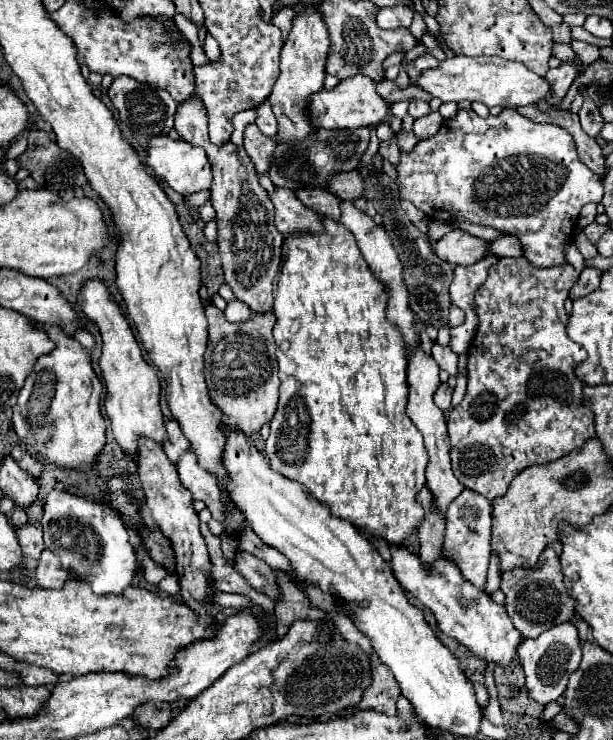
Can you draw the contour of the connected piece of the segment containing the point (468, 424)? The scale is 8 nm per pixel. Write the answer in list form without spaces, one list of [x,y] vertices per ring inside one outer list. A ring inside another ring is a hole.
[[[498,258],[498,262],[488,268],[488,278],[478,288],[478,292],[474,296],[478,328],[476,328],[476,336],[474,336],[474,340],[470,344],[470,350],[468,350],[468,392],[466,392],[462,404],[452,408],[450,414],[448,414],[448,436],[450,436],[450,442],[452,442],[450,458],[452,458],[454,476],[460,480],[460,484],[464,488],[470,488],[470,490],[482,494],[490,502],[504,496],[508,492],[508,486],[514,480],[514,476],[520,474],[524,468],[534,466],[534,464],[548,464],[552,460],[558,460],[558,458],[570,454],[574,448],[582,446],[588,438],[596,436],[594,416],[592,416],[590,408],[586,408],[582,404],[582,380],[574,372],[576,364],[580,364],[586,358],[586,350],[582,346],[578,346],[576,342],[572,342],[568,338],[568,334],[566,334],[568,314],[564,310],[564,302],[568,298],[570,288],[578,280],[578,276],[580,276],[580,272],[576,272],[568,262],[562,264],[562,266],[552,266],[552,268],[538,268],[538,266],[530,264],[526,258]]]

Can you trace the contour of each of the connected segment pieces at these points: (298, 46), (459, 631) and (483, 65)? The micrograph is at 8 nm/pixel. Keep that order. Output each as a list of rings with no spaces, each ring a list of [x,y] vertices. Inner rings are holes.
[[[306,4],[306,10],[294,16],[292,30],[280,54],[280,76],[268,98],[278,118],[276,142],[286,142],[286,138],[306,138],[312,132],[316,132],[316,128],[308,122],[306,104],[310,94],[324,88],[324,76],[326,76],[324,64],[326,64],[328,48],[330,48],[330,38],[328,38],[328,28],[322,20],[322,14],[318,12],[316,4]]]
[[[390,544],[390,554],[392,554],[390,564],[400,586],[414,594],[424,606],[432,610],[432,614],[438,620],[438,628],[446,636],[456,638],[478,658],[496,664],[512,662],[512,656],[516,654],[516,648],[520,644],[520,632],[514,628],[504,606],[498,606],[486,592],[478,590],[474,584],[464,580],[460,570],[448,560],[438,558],[434,560],[432,566],[424,568],[424,564],[414,552],[396,544]]]
[[[454,56],[444,62],[440,62],[436,68],[420,72],[420,76],[414,82],[420,90],[428,92],[432,98],[438,98],[442,102],[484,102],[488,108],[502,106],[502,108],[516,108],[526,104],[538,104],[550,94],[550,88],[544,78],[530,72],[524,64],[510,62],[504,58],[486,58],[486,56]]]

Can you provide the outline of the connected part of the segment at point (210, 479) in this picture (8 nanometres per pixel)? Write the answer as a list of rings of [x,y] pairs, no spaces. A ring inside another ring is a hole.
[[[188,448],[180,456],[176,468],[180,474],[182,486],[190,490],[196,500],[202,500],[210,508],[214,520],[218,520],[220,524],[226,524],[226,508],[222,500],[222,490],[218,488],[218,480],[214,478],[214,474],[200,468],[198,458],[192,452],[192,448]]]

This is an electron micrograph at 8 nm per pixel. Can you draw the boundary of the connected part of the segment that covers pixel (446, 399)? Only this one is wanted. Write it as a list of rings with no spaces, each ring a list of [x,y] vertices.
[[[440,384],[440,388],[434,394],[434,402],[440,410],[448,410],[450,408],[450,400],[452,400],[452,388],[448,384]]]

